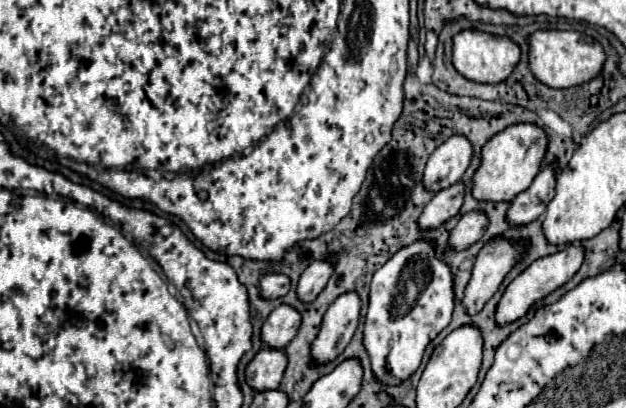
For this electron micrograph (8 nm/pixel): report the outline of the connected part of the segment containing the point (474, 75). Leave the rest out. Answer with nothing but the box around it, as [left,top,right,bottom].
[453,29,521,83]

